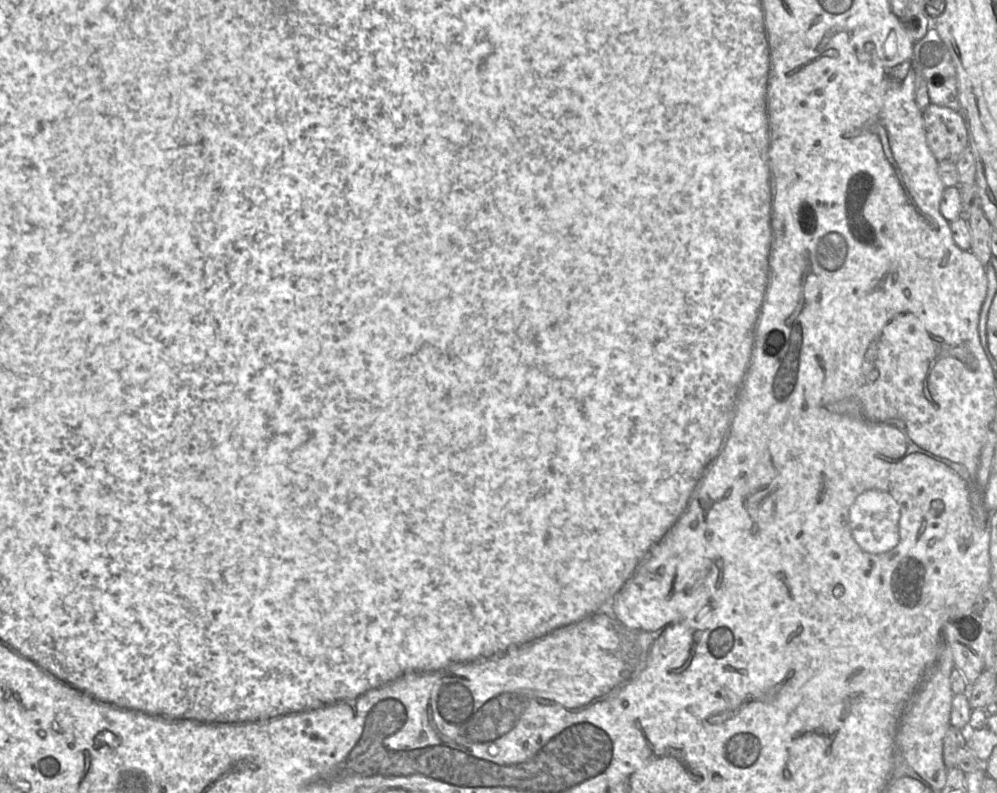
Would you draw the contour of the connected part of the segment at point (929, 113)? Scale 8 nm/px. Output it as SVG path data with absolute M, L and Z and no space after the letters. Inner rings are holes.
M929 104L923 112L926 142L937 161L957 160L969 147L969 130L962 112Z

